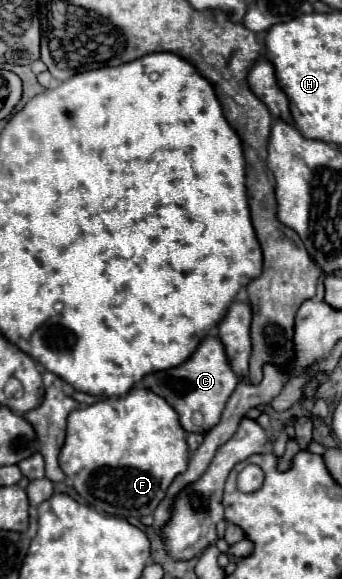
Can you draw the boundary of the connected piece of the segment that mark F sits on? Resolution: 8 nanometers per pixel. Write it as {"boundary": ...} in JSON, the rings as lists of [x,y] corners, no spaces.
{"boundary":[[[130,389],[122,397],[110,397],[90,407],[72,411],[68,415],[66,443],[60,451],[58,461],[80,497],[98,513],[122,519],[144,517],[154,513],[174,477],[184,473],[188,467],[186,431],[180,427],[176,411],[164,397],[148,389]]]}

